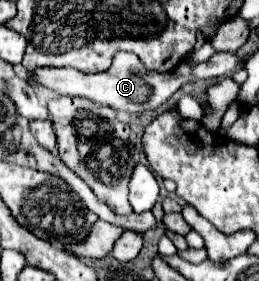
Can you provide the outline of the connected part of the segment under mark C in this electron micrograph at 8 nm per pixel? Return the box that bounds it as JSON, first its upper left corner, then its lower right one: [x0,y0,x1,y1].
[32,52,240,114]

